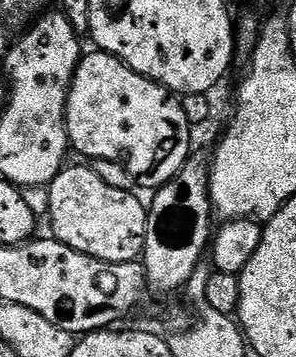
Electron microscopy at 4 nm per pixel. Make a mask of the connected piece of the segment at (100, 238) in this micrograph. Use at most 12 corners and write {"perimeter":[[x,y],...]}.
{"perimeter":[[88,164],[47,186],[52,236],[107,263],[145,252],[146,202]]}

